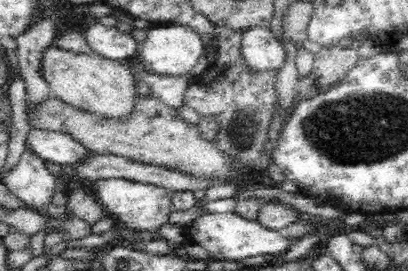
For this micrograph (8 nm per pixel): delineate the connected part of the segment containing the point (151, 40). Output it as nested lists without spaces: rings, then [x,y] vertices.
[[[153,25],[147,30],[147,37],[139,47],[140,59],[148,73],[168,77],[183,76],[196,65],[198,59],[205,53],[205,43],[201,34],[193,26],[182,25]]]

